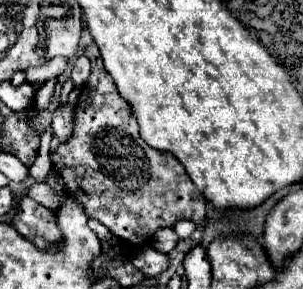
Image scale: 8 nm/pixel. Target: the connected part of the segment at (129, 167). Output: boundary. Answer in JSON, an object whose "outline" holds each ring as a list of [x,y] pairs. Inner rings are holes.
{"outline":[[[95,43],[85,47],[85,55],[91,61],[91,75],[81,87],[79,101],[75,105],[73,133],[65,143],[59,143],[59,147],[49,153],[53,169],[61,175],[65,183],[65,193],[83,205],[87,217],[97,219],[111,231],[115,239],[131,245],[145,245],[157,229],[175,227],[175,223],[183,219],[193,221],[197,227],[203,225],[207,211],[207,201],[203,193],[189,181],[183,165],[173,155],[151,149],[139,137],[137,119],[133,117],[129,103],[119,95],[115,81],[105,71]]]}

